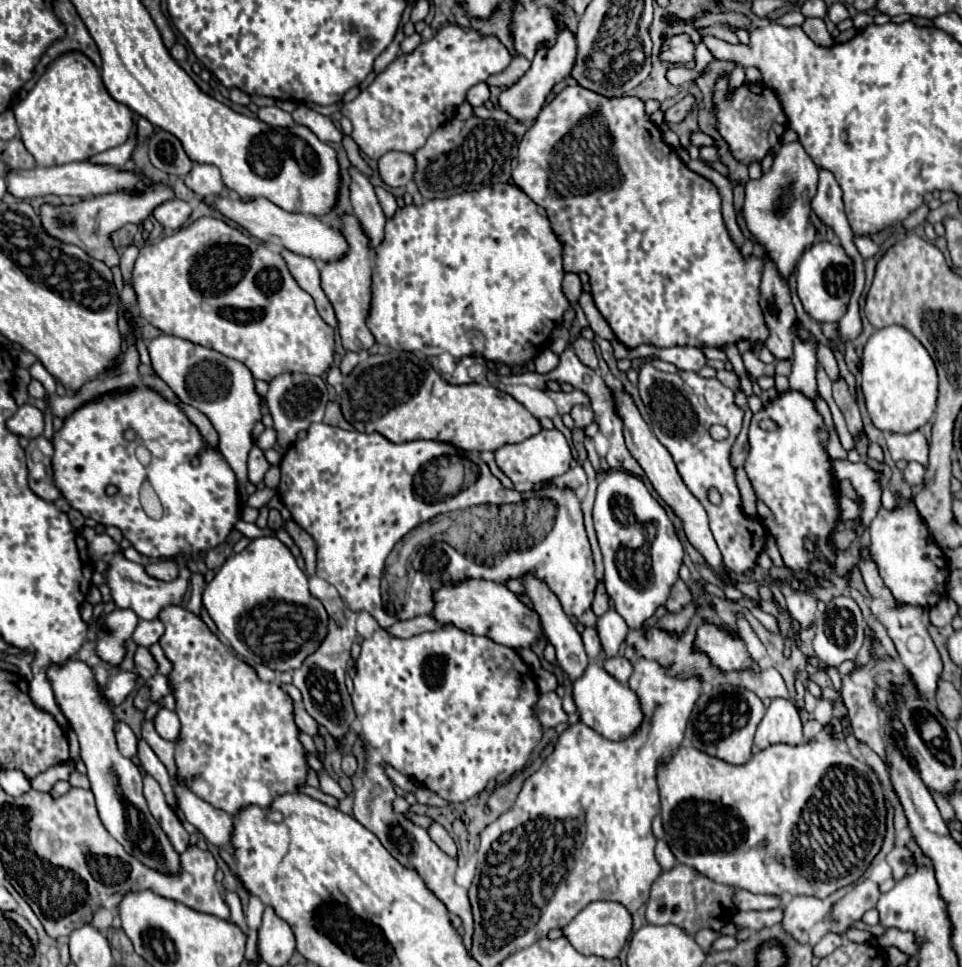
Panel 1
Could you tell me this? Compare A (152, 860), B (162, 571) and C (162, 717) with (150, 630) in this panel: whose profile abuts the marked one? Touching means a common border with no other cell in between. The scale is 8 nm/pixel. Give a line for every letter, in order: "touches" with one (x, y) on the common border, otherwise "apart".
A: apart
B: apart
C: apart

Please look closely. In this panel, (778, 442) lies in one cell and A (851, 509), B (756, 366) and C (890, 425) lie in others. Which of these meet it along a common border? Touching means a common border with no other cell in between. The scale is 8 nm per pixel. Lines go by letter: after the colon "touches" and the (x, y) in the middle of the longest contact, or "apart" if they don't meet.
A: touches (837, 506)
B: apart
C: apart

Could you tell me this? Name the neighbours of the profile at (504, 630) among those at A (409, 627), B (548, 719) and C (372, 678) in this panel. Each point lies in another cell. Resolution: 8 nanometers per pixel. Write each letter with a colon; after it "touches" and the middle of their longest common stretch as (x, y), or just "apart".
A: touches (435, 619)
B: apart
C: touches (480, 635)

